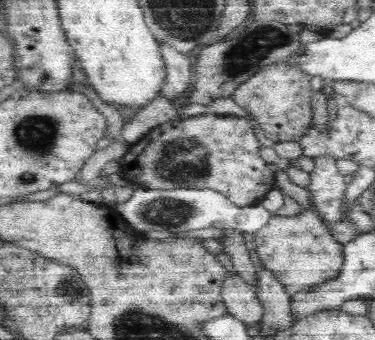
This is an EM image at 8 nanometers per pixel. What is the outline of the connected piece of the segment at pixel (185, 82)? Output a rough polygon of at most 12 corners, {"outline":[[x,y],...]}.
{"outline":[[161,45],[167,82],[161,94],[174,101],[192,91],[190,59]]}

